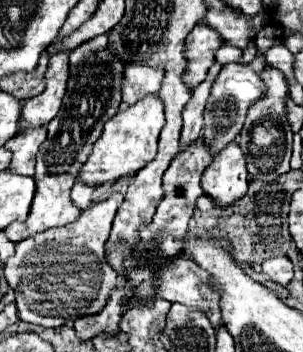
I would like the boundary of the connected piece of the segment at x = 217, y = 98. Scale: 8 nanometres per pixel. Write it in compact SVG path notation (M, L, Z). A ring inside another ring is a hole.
M266 26L266 30L260 30L256 34L256 46L258 46L258 54L250 64L226 64L222 66L218 78L212 84L210 90L210 98L206 100L206 110L204 110L204 128L202 128L202 142L208 146L210 154L216 156L220 150L224 150L228 144L232 144L236 140L236 136L242 130L244 124L244 116L246 110L258 100L262 98L262 90L266 90L266 84L262 82L262 78L258 76L258 72L262 72L262 68L266 66L264 54L270 46L282 42L278 36L280 28L278 26Z

